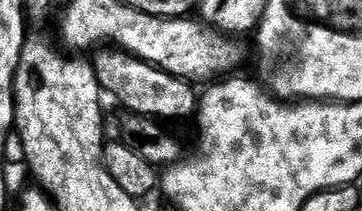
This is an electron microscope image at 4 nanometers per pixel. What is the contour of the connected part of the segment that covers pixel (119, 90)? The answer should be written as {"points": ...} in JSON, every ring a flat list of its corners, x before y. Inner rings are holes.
{"points":[[105,47,94,52,91,64,102,90,108,96,110,93,123,108,129,109,125,111,130,114,154,119,166,119,165,117,192,118,196,114,199,93,198,90,195,91,189,86,192,84,184,77,171,75,159,67,140,61,139,58,133,57,117,47]]}

